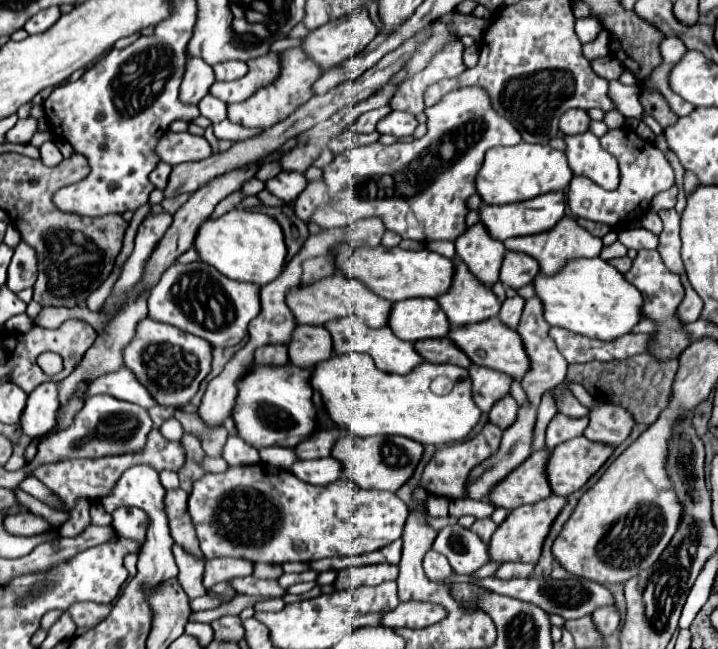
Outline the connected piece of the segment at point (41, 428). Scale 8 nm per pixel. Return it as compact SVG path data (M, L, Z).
M45 381L29 393L27 407L21 415L23 433L31 439L39 439L49 433L55 425L55 415L59 409L59 391L55 381Z

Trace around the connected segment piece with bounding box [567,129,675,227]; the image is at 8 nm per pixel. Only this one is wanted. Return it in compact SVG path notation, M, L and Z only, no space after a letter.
M613 129L607 135L601 137L601 145L619 161L621 171L621 183L615 191L605 191L603 187L595 185L587 177L573 177L569 183L569 207L575 217L585 217L589 221L599 221L605 225L617 225L617 223L635 223L639 221L651 207L651 199L667 191L675 185L673 169L667 163L665 155L651 143L641 139L631 129Z

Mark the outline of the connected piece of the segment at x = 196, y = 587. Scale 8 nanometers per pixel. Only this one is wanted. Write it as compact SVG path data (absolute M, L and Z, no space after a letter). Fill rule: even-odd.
M173 543L173 557L175 557L175 563L177 567L181 569L179 571L179 583L183 587L183 591L187 593L189 599L195 599L195 597L201 597L207 593L207 589L203 587L201 583L201 577L203 577L203 565L205 565L205 559L199 559L195 555L191 555L189 551L185 551L181 545Z

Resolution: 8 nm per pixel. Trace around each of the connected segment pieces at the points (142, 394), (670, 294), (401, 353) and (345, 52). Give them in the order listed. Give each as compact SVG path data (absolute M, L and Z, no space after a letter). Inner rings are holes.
M125 367L119 369L117 373L107 373L103 377L97 377L97 381L93 381L93 385L89 385L89 391L85 397L97 395L97 393L105 393L115 399L137 403L145 409L151 409L157 405L153 401L153 397L149 397L149 391Z
M639 251L637 257L633 259L631 269L623 275L629 283L633 283L641 295L643 295L643 307L641 313L645 319L653 319L657 323L657 329L651 333L651 341L649 341L649 355L655 357L657 361L669 361L669 359L679 359L679 355L685 351L685 347L691 345L691 335L687 331L683 331L683 323L677 317L677 307L683 301L685 289L679 281L679 275L669 271L665 267L665 263L661 261L657 251Z
M355 317L333 319L333 321L327 321L323 327L333 337L333 349L335 349L335 353L353 353L353 351L355 353L367 353L375 361L377 369L381 369L385 373L409 373L415 365L421 363L421 357L413 349L413 343L395 337L393 331L389 331L387 327L369 329L365 323L357 321Z
M355 7L351 13L347 13L339 19L331 19L329 23L311 31L303 41L303 49L313 61L317 61L323 67L323 71L327 71L333 65L341 65L341 61L345 61L347 57L365 49L365 45L369 45L369 41L373 41L375 35L377 35L377 27L369 17L367 7Z

